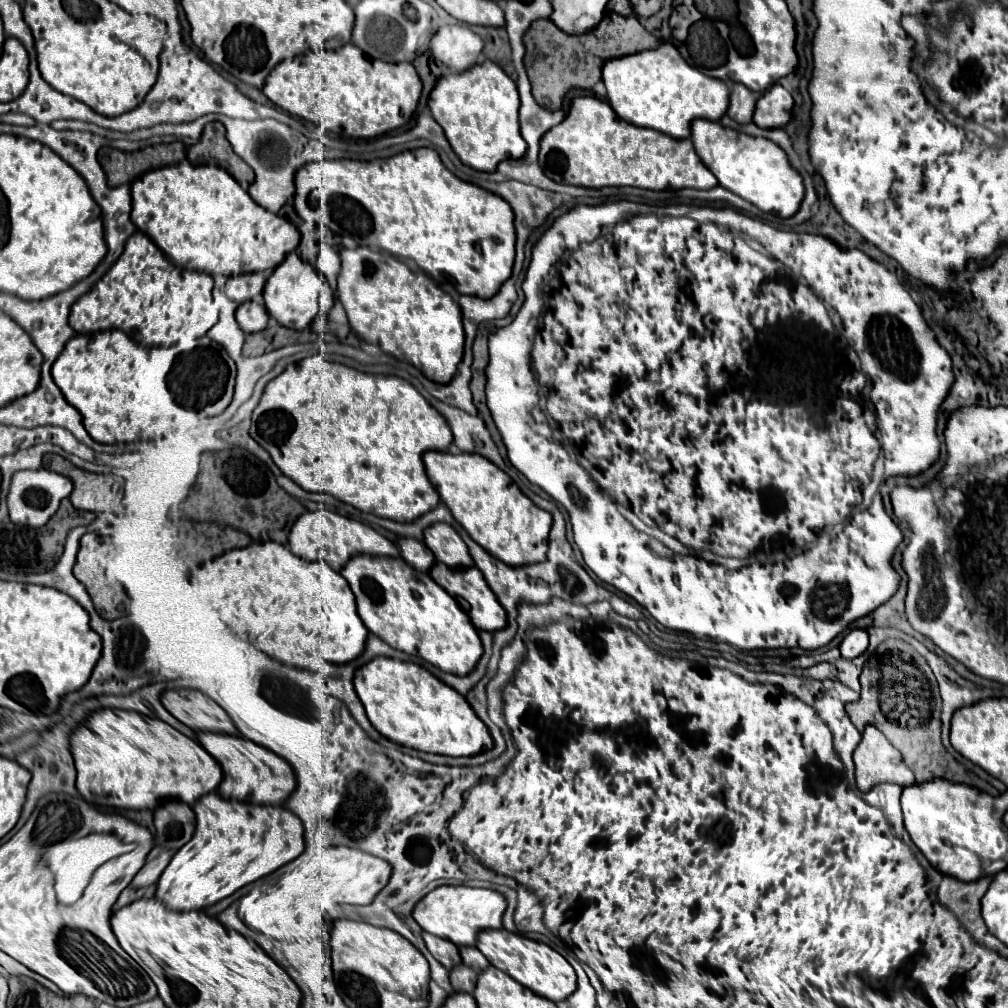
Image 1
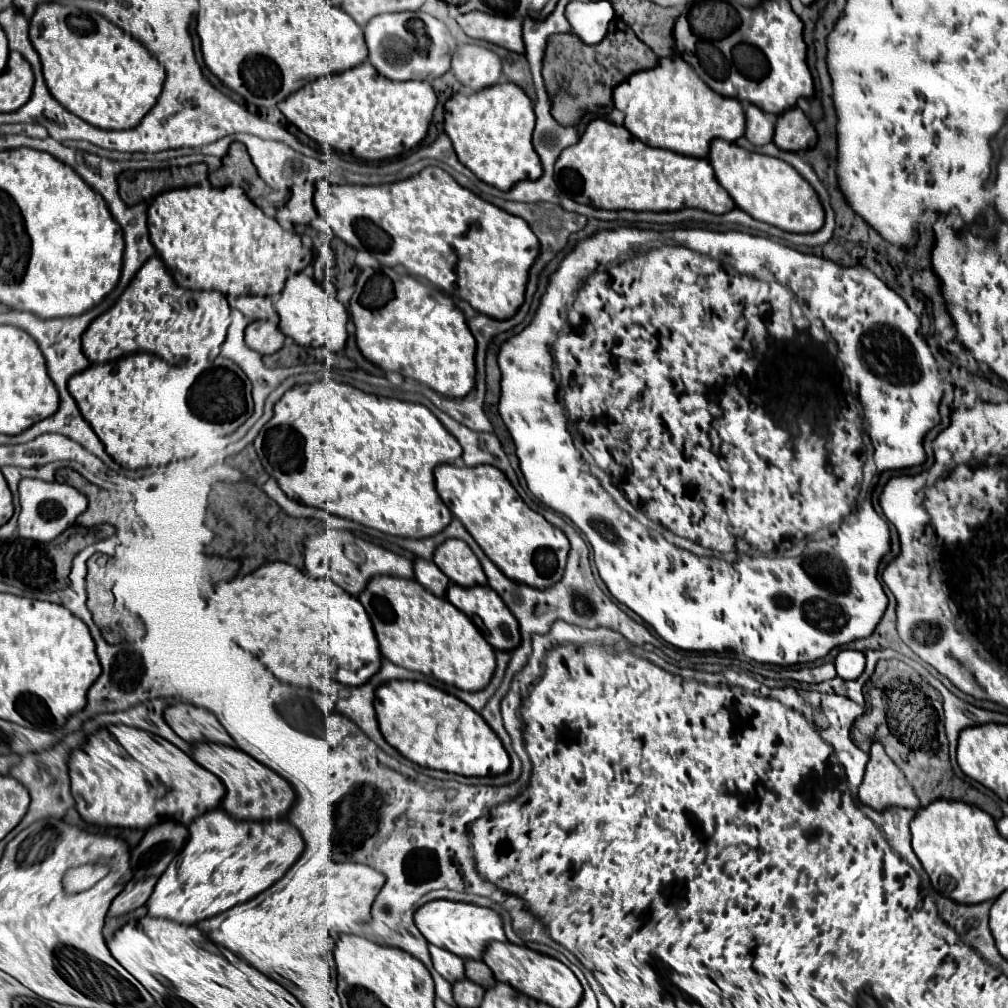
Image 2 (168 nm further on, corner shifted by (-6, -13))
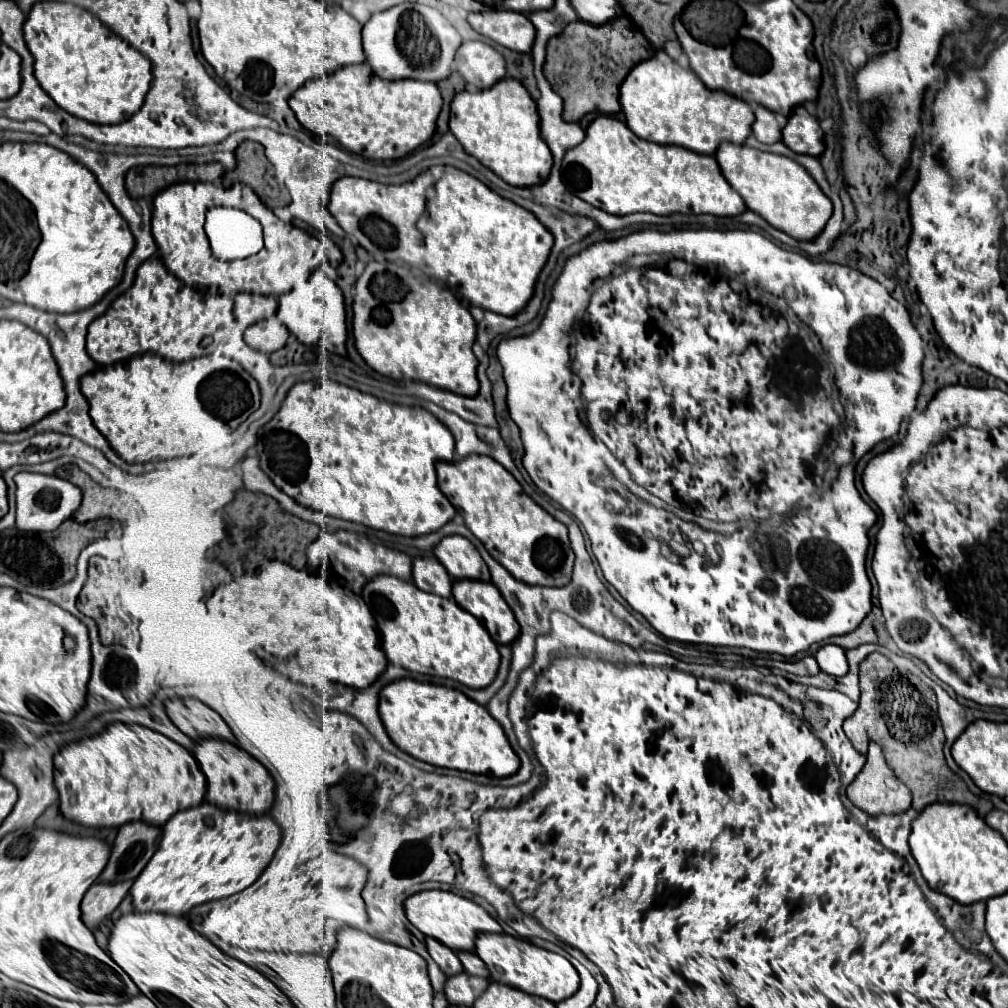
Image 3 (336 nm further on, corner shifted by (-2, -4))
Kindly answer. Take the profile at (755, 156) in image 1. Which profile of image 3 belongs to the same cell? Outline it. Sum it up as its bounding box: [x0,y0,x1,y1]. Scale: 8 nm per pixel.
[716,142,832,240]

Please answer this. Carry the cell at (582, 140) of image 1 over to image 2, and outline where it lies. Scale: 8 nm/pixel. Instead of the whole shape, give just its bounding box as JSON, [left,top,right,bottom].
[554,119,736,215]

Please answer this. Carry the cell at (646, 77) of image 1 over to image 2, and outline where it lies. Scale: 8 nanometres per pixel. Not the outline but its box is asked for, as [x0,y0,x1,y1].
[614,57,746,157]

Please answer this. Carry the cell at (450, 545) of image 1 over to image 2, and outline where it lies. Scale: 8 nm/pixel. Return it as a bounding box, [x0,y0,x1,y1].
[434,539,486,585]

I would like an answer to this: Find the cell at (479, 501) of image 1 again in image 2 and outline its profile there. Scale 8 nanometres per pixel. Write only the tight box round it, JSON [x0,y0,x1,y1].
[434,465,570,589]

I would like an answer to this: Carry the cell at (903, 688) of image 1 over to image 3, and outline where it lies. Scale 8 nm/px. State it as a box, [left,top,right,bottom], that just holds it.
[844,654,992,818]

